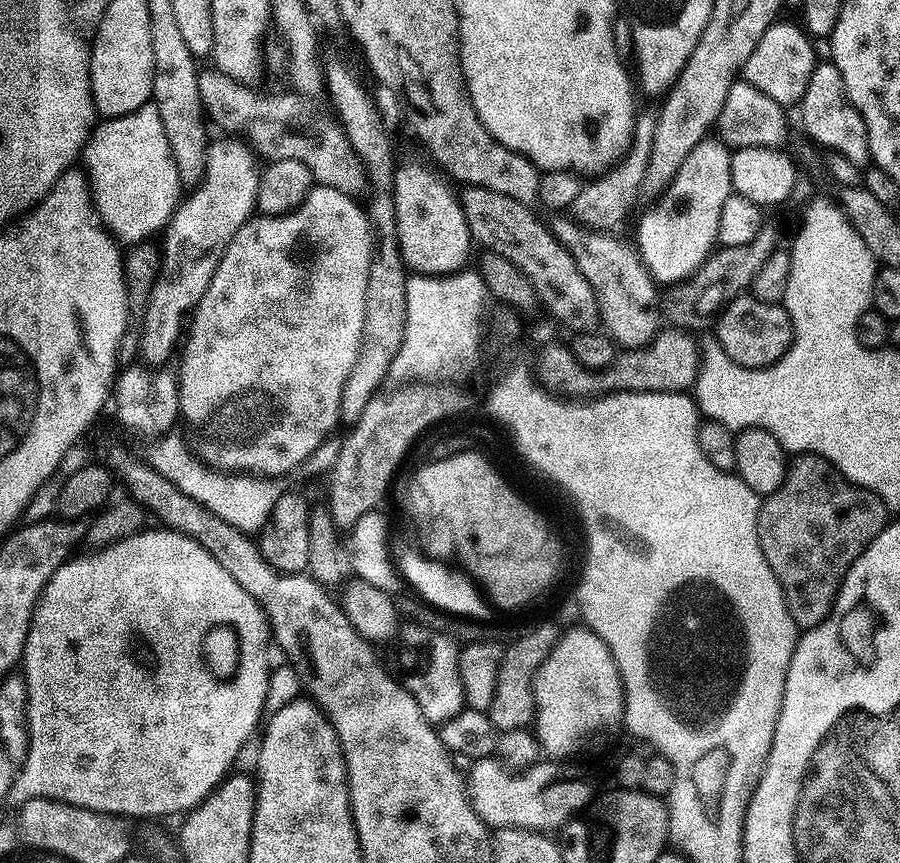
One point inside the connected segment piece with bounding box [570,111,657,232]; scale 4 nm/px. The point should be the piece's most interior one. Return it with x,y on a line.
601,205

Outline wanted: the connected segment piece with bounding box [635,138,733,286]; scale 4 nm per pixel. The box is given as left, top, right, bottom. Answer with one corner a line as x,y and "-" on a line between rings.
710,138
701,140
699,146
686,158
686,162
682,162
672,183
663,189
664,197
640,220
635,243
638,245
640,259
644,261
644,267
657,285
676,286
688,280
693,273
699,271
700,265
708,259
717,243
718,218
722,214
726,198
733,195
732,158
723,145
719,143
716,145
711,140

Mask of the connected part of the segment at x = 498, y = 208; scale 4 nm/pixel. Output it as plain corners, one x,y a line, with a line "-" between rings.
468,186
463,191
464,196
462,192
459,201
464,207
468,232
479,247
481,244
481,249
496,253
510,263
516,264
530,280
558,280
564,274
568,274
568,284
572,284
574,298
580,298
582,294
582,306
590,308
592,321
597,325
600,324
600,307
590,282
582,278
582,270
578,270
568,249
553,236
551,227
547,223
544,225
532,213
533,209
529,205
518,202
506,194
498,194
485,188

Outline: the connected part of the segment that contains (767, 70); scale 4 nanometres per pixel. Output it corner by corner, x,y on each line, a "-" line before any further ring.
783,22
771,24
766,34
762,34
758,46
754,46
754,54
750,54
750,58
744,63
743,79
778,105
799,105
814,67
811,43
813,41
806,35
803,27
795,28
794,25

